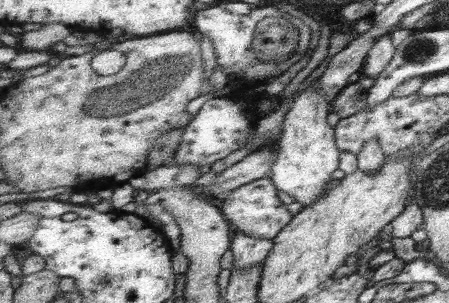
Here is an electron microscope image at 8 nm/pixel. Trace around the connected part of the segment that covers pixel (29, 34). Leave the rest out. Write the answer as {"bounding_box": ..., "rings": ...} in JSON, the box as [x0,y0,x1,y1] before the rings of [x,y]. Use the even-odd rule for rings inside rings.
{"bounding_box":[17,22,75,50],"rings":[[[52,22],[45,24],[41,29],[25,31],[21,35],[21,42],[17,45],[20,50],[50,50],[53,44],[65,40],[69,34],[73,34],[75,28],[62,22]]]}

